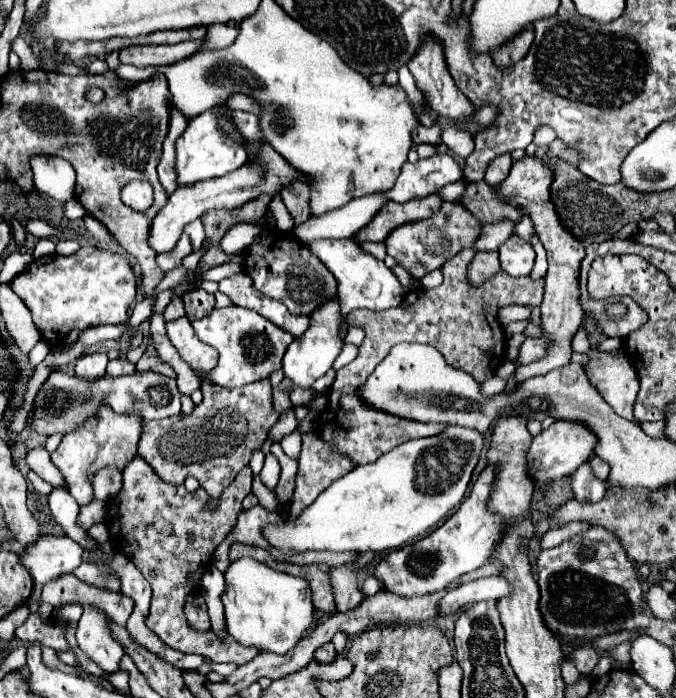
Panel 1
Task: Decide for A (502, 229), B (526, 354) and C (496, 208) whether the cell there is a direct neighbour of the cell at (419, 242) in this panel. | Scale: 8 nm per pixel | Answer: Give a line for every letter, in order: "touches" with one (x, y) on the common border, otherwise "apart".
A: touches (477, 237)
B: apart
C: touches (471, 213)

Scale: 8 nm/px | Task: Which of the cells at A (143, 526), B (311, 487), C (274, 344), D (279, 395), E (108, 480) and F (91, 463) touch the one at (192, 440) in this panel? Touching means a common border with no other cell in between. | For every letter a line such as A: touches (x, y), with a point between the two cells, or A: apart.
A: touches (155, 472)
B: apart
C: touches (236, 387)
D: touches (272, 402)
E: apart
F: touches (140, 437)

